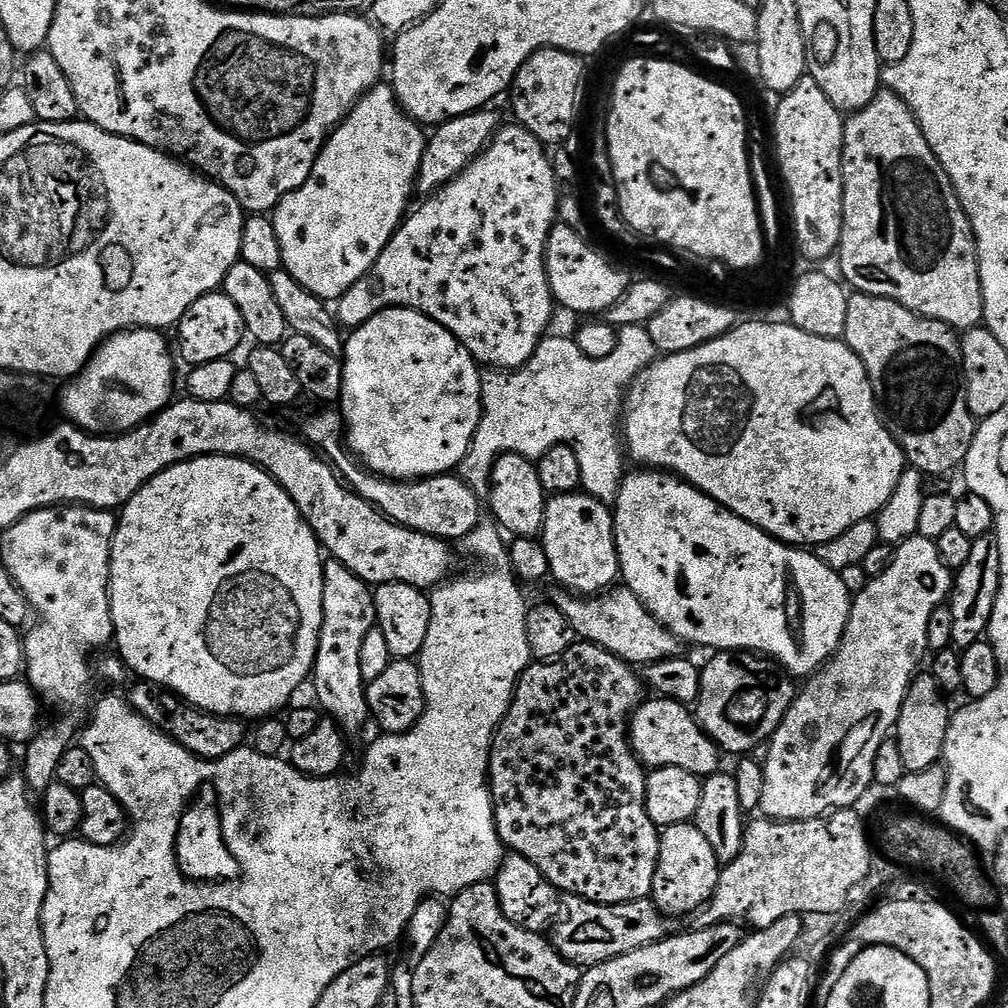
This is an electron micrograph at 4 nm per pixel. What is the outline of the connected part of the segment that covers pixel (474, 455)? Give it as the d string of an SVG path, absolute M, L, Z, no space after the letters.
M626 326L619 329L619 333L618 346L614 346L614 354L610 354L610 358L586 358L586 354L578 350L575 339L568 337L567 340L564 336L549 335L540 341L536 353L522 367L509 372L488 370L481 375L480 402L483 415L470 450L466 458L462 458L458 469L460 479L466 482L466 486L470 486L470 490L484 494L491 489L494 466L498 458L507 452L516 452L519 456L535 462L542 458L542 454L546 454L546 450L559 444L568 444L574 454L578 454L578 466L582 466L583 491L598 498L603 504L615 505L626 475L626 452L622 447L622 413L626 408L624 396L626 400L629 389L658 359L647 327Z

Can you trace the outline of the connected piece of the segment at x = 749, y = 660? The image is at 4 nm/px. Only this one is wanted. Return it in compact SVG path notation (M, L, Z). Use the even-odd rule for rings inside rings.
M717 651L716 656L708 665L703 665L700 668L700 697L696 699L694 705L694 715L699 720L700 725L704 728L705 734L719 746L721 753L728 754L728 752L744 752L740 754L752 754L760 743L771 741L772 735L778 730L778 726L786 718L786 714L792 709L792 704L795 702L798 695L798 688L795 688L793 677L789 676L775 660L769 660L754 652L722 652Z

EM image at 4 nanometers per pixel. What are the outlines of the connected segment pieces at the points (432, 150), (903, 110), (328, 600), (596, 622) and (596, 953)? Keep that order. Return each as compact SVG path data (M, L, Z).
M481 110L465 116L451 117L433 131L436 132L433 136L431 133L427 137L422 154L422 166L416 175L415 191L419 195L421 192L421 197L427 198L442 186L446 186L455 176L462 174L462 170L466 170L466 166L470 166L474 158L484 153L492 137L502 127L499 114L488 111L492 110Z
M877 92L870 106L845 119L842 174L844 221L838 249L839 275L849 285L852 283L856 292L890 298L920 316L941 320L951 328L981 327L984 324L984 299L970 218L960 205L955 184L938 162L934 150L930 150L916 115L897 92Z
M325 559L322 573L322 614L324 621L320 624L320 641L310 684L316 687L315 703L345 733L351 734L370 720L368 693L362 678L358 653L362 651L362 641L366 634L377 627L373 589L362 578L358 578L358 574L342 566L342 562Z
M616 586L591 598L567 590L556 591L560 592L550 596L551 603L556 604L558 610L566 614L566 618L570 618L570 626L581 641L605 648L610 654L633 666L647 666L681 655L682 641L670 629L662 626L662 622L658 622L654 614L646 610L643 602L629 588Z
M568 896L566 911L555 925L550 943L571 964L590 969L610 962L622 954L645 948L648 944L658 943L669 935L670 928L667 923L669 921L664 913L656 909L651 899L625 904L599 904L583 900L581 896Z

